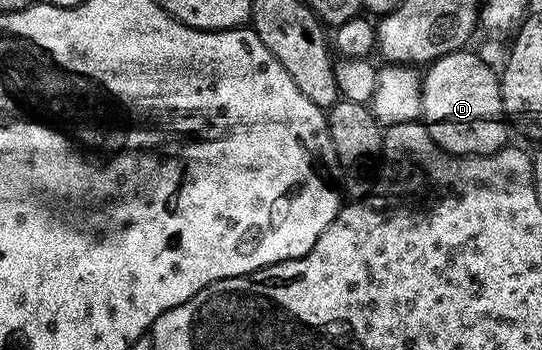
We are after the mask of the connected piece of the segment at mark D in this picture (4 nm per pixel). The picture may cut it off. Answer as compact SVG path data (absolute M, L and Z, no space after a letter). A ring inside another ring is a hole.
M461 51L448 53L444 57L431 62L423 70L420 83L420 111L422 123L428 129L428 134L436 140L436 144L458 157L489 157L499 149L509 144L509 122L504 116L504 104L500 94L500 79L497 70L491 69L476 53Z

